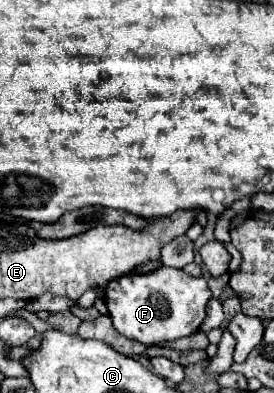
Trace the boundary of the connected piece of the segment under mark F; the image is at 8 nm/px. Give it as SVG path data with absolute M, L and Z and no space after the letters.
M160 267L150 273L130 273L114 279L104 289L104 303L114 327L128 339L144 345L174 341L196 333L206 317L206 303L212 297L204 277L192 277L182 269Z

